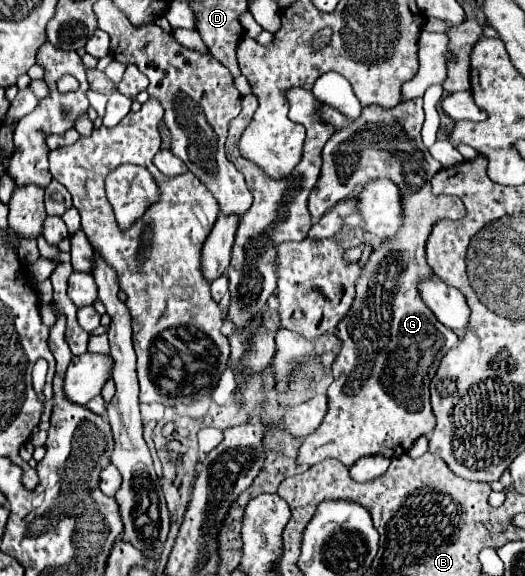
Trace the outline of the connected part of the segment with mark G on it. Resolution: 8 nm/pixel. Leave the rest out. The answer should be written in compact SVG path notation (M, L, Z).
M415 97L403 101L391 109L383 109L381 105L367 105L359 119L343 131L335 133L325 149L323 149L323 167L315 189L309 195L309 213L313 221L319 221L325 211L331 209L341 197L351 197L357 185L365 185L375 179L391 179L399 185L405 207L405 221L399 233L373 249L369 261L363 267L363 277L357 283L355 301L347 313L347 317L337 327L337 337L343 341L343 347L333 363L333 383L327 389L329 395L329 411L321 425L305 437L299 447L299 463L315 465L327 457L339 459L345 467L351 467L357 459L367 455L383 455L397 457L411 449L419 435L427 435L435 427L435 415L429 405L429 381L433 379L439 361L443 355L457 343L457 335L439 325L435 315L427 309L417 293L417 281L431 273L425 261L425 241L429 237L431 225L441 219L459 219L463 217L463 201L457 197L435 197L431 193L431 179L441 169L441 163L433 159L429 149L423 145L421 127L423 127L423 97Z

